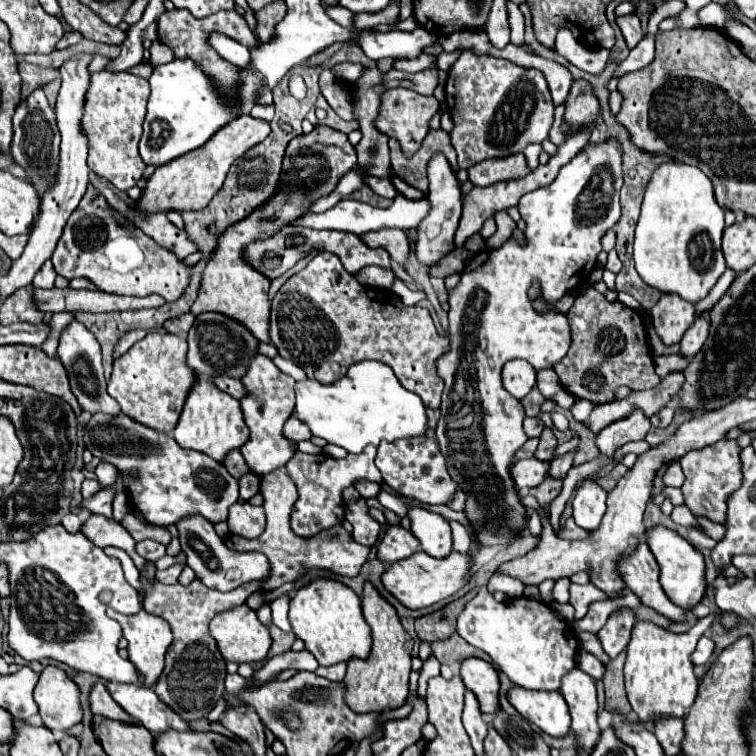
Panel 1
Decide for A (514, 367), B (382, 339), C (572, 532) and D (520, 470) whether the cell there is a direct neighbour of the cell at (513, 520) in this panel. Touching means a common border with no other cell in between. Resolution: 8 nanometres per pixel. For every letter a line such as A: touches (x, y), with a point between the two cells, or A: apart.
A: touches (501, 375)
B: touches (437, 370)
C: apart
D: touches (512, 479)

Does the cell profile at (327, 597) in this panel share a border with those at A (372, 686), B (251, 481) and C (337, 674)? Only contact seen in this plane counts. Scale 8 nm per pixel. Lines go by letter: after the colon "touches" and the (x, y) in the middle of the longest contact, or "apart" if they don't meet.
A: touches (370, 635)
B: apart
C: touches (333, 664)

